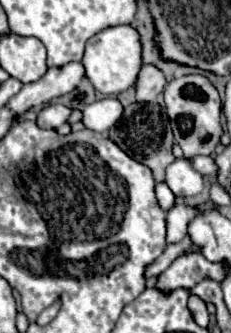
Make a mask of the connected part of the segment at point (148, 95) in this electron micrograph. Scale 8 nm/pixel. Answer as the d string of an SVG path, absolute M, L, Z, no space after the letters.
M152 65L142 67L142 71L138 75L138 81L134 85L136 101L140 101L140 103L154 101L162 93L164 85L166 85L166 81L164 81L164 75L160 73L158 67L152 67Z

